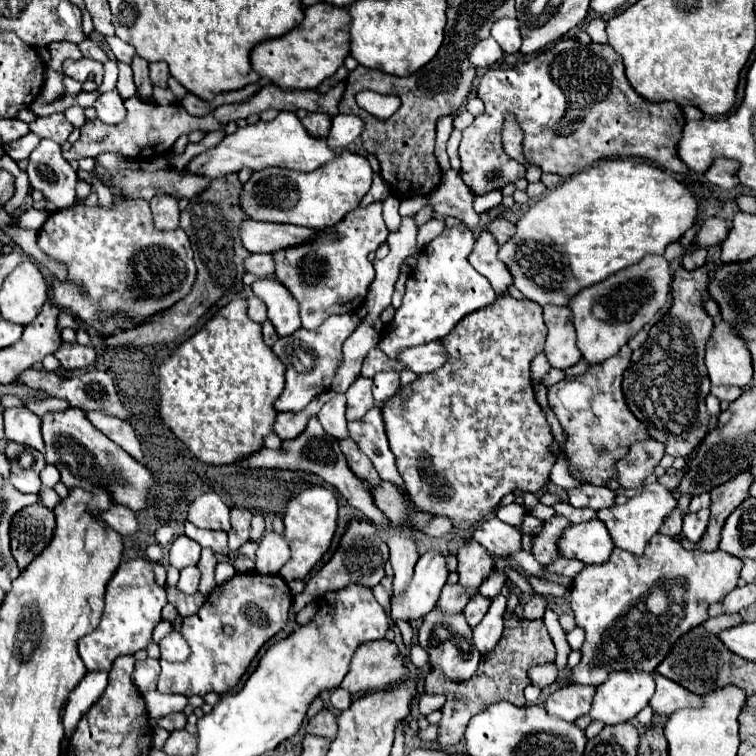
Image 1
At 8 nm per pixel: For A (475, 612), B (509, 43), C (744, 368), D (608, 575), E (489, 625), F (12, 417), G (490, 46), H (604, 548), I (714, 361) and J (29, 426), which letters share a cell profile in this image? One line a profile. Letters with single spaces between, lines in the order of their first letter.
A
B
C I
D
E
F J
G
H

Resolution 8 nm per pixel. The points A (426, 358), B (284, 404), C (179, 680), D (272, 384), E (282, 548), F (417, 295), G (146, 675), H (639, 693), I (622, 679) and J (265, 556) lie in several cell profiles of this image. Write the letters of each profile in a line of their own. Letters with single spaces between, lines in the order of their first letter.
A
B
C
D
E J
F
G
H I

